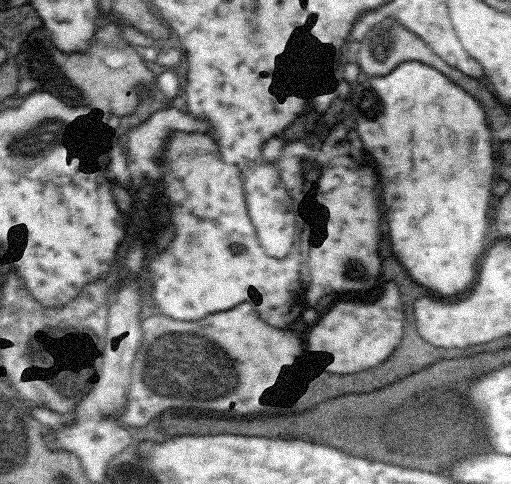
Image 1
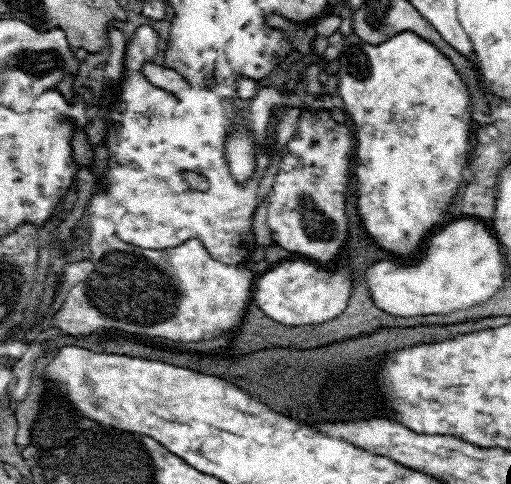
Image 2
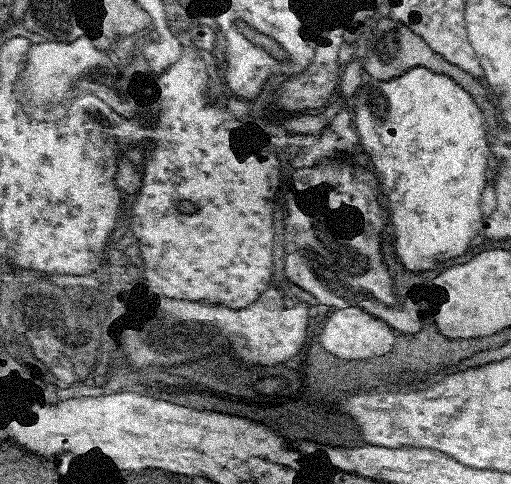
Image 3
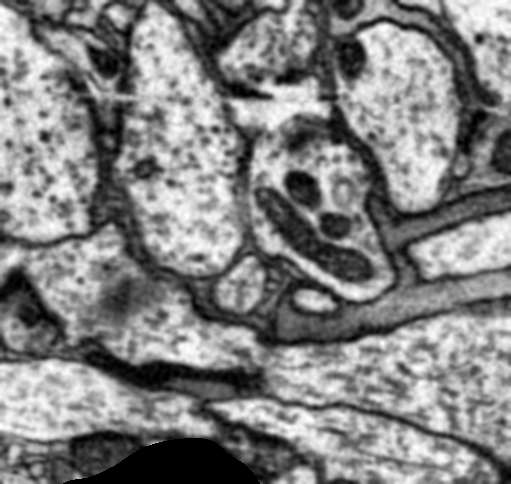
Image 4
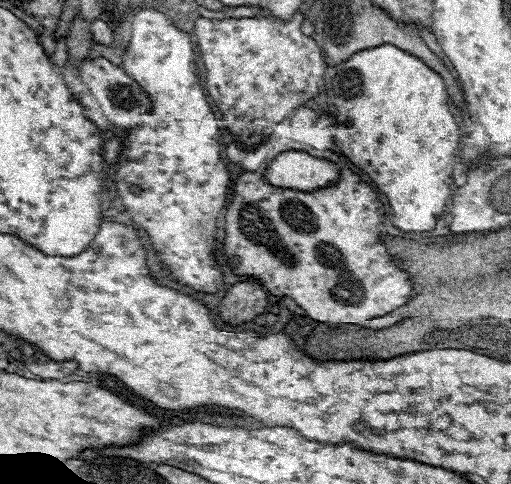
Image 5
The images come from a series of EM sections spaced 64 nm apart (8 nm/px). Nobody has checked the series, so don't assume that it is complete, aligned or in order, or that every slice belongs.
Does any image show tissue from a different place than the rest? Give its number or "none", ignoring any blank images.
none

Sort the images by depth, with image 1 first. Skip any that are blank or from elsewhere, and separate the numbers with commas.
1, 2, 3, 4, 5

